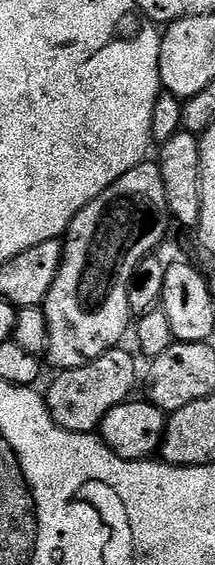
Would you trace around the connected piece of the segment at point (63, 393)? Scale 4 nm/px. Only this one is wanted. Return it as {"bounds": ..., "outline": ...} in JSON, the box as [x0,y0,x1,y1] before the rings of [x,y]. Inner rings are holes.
{"bounds":[46,347,137,434],"outline":[[[117,347],[94,359],[89,365],[57,372],[52,386],[49,387],[48,393],[46,392],[48,410],[54,423],[66,431],[95,434],[102,419],[106,419],[106,411],[114,411],[114,407],[133,396],[137,361],[137,358],[133,357],[124,347]]]}

